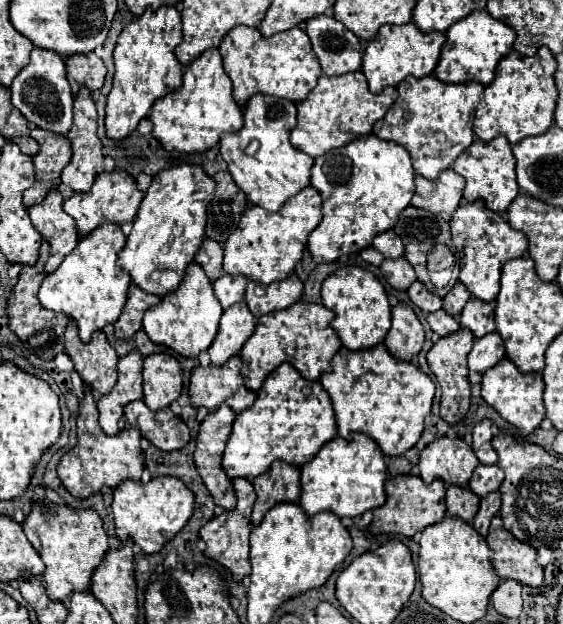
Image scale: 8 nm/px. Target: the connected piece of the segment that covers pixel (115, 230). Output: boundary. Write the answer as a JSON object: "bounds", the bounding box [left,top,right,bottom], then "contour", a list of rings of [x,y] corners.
{"bounds":[41,226,131,342],"contour":[[[99,226],[93,230],[93,234],[89,234],[89,238],[81,238],[77,248],[65,256],[61,266],[53,274],[47,274],[41,282],[41,306],[55,312],[65,312],[69,318],[75,318],[79,326],[79,338],[83,342],[89,342],[95,330],[103,330],[107,324],[113,324],[127,302],[131,278],[117,262],[117,254],[123,246],[125,234],[121,226]]]}

